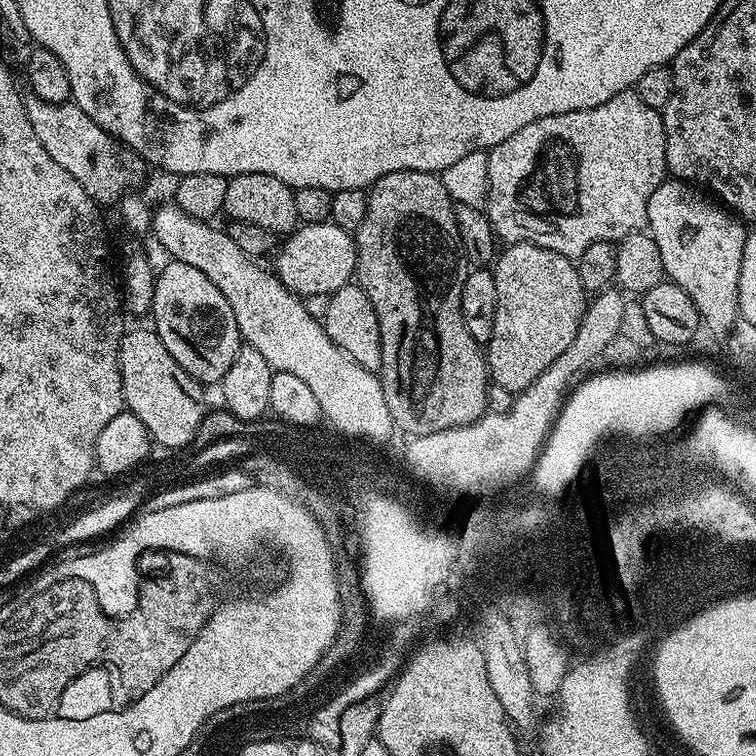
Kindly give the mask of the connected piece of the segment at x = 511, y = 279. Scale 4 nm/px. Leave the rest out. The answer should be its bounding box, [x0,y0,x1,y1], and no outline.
[486,243,586,394]

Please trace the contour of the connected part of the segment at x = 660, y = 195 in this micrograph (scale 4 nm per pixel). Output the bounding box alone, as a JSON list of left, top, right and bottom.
[646,179,748,337]

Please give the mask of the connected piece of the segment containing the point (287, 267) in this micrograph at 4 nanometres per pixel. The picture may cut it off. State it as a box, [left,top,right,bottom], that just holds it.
[274,222,356,298]

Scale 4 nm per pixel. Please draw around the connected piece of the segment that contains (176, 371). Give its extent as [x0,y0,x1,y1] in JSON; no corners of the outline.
[120,327,206,444]

